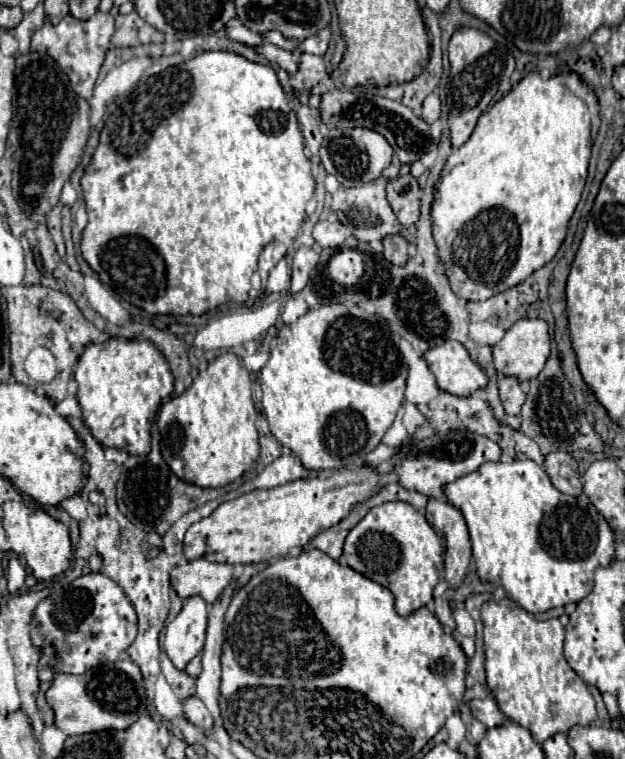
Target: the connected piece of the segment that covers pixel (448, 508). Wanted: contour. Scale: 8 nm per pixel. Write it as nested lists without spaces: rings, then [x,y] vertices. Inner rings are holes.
[[[429,499],[427,521],[445,539],[445,579],[459,587],[471,563],[471,539],[463,513],[447,499]]]

